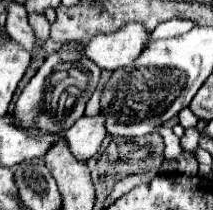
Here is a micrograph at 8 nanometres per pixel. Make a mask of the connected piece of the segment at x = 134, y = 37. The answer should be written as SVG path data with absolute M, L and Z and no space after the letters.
M127 24L115 34L99 34L85 46L85 56L103 70L129 66L139 58L149 34L139 24Z

